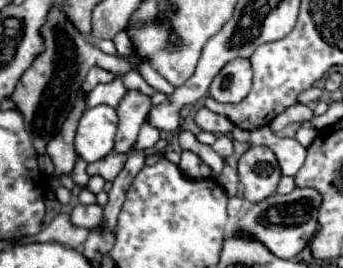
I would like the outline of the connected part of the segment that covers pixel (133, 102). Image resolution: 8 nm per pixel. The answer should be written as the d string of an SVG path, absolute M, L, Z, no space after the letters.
M130 89L124 93L122 101L116 107L118 113L118 133L114 149L118 153L130 153L132 145L136 143L140 125L148 115L148 107L152 107L152 97L140 93L138 89Z

